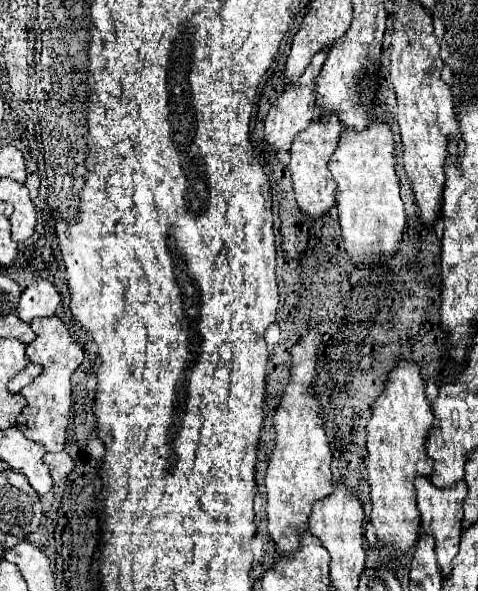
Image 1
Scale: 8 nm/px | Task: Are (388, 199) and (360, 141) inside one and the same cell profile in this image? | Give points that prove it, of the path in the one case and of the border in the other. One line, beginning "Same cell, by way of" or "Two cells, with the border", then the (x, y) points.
Same cell, by way of (375, 171)

